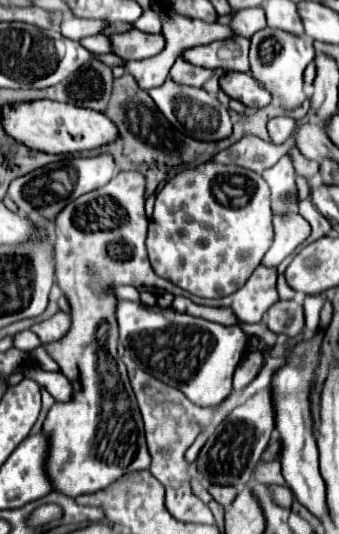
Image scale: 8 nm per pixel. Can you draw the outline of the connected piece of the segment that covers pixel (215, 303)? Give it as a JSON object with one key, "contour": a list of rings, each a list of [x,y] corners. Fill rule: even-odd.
{"contour":[[[259,265],[249,281],[237,289],[235,293],[221,297],[221,299],[201,299],[193,297],[195,303],[199,305],[211,305],[211,307],[221,307],[227,305],[235,311],[235,315],[243,323],[259,323],[263,315],[279,301],[277,295],[277,269],[275,267],[265,267]]]}

